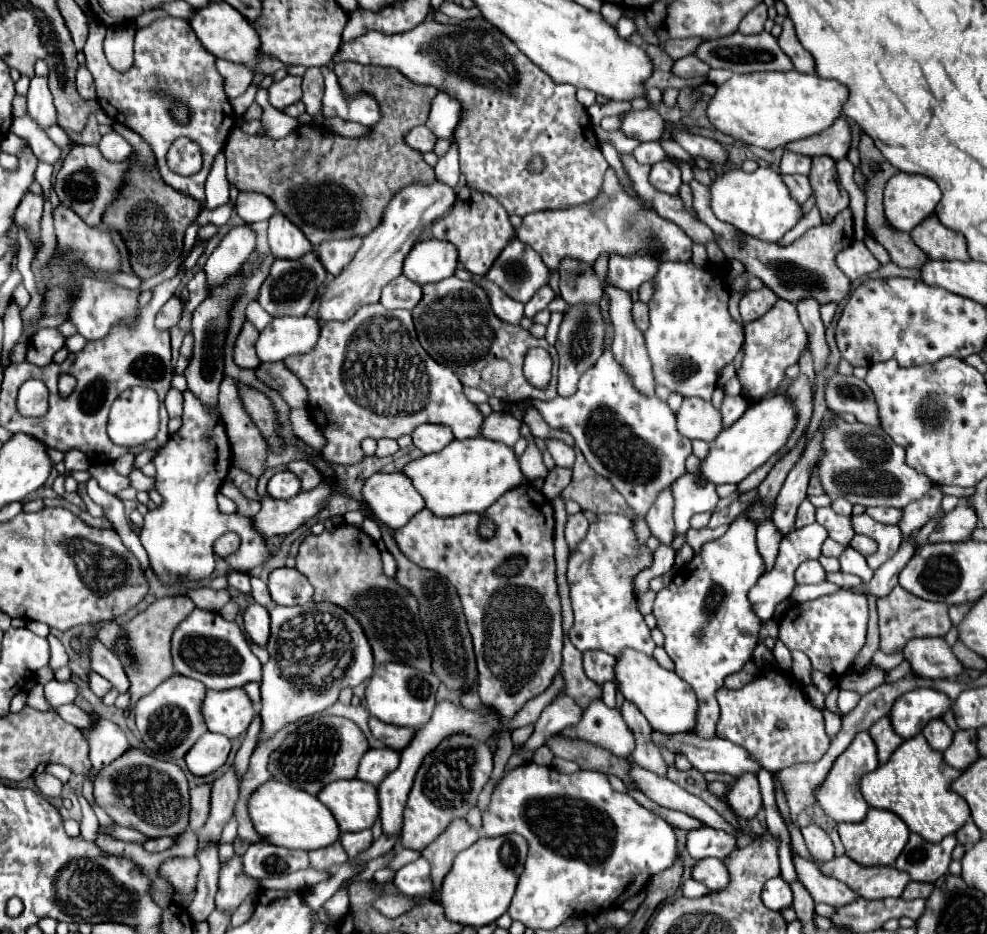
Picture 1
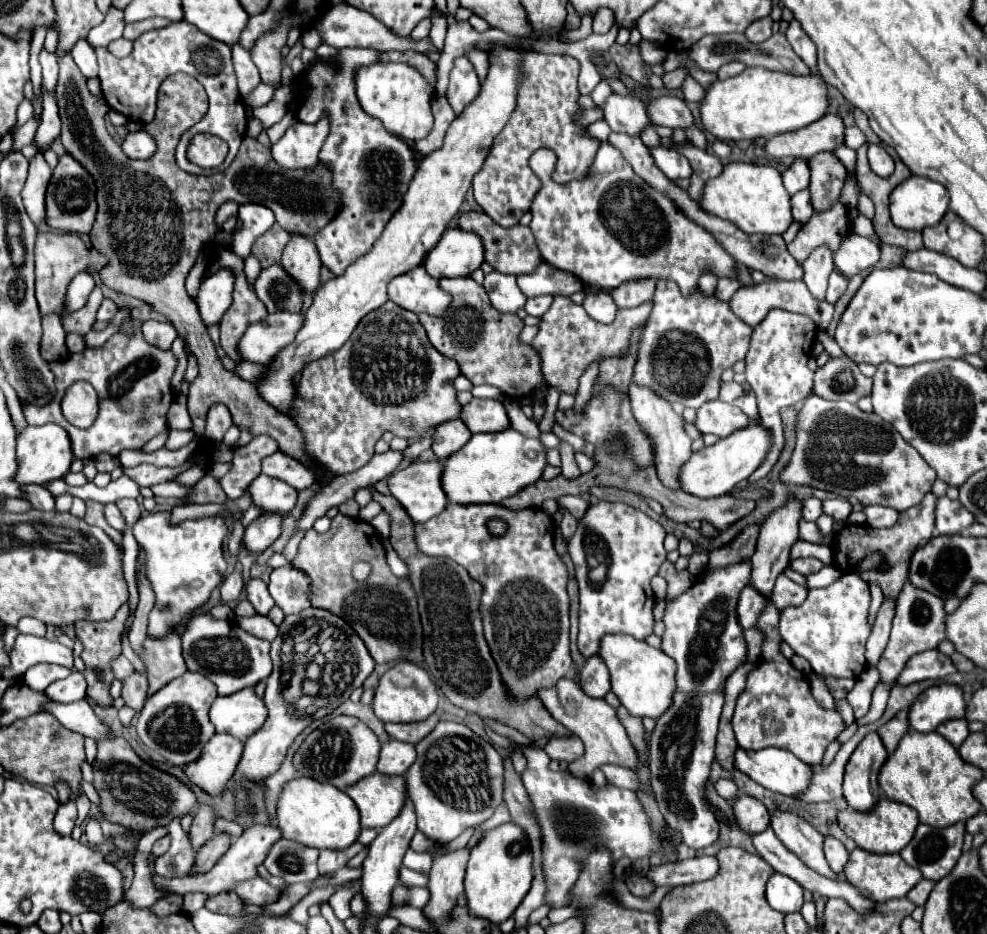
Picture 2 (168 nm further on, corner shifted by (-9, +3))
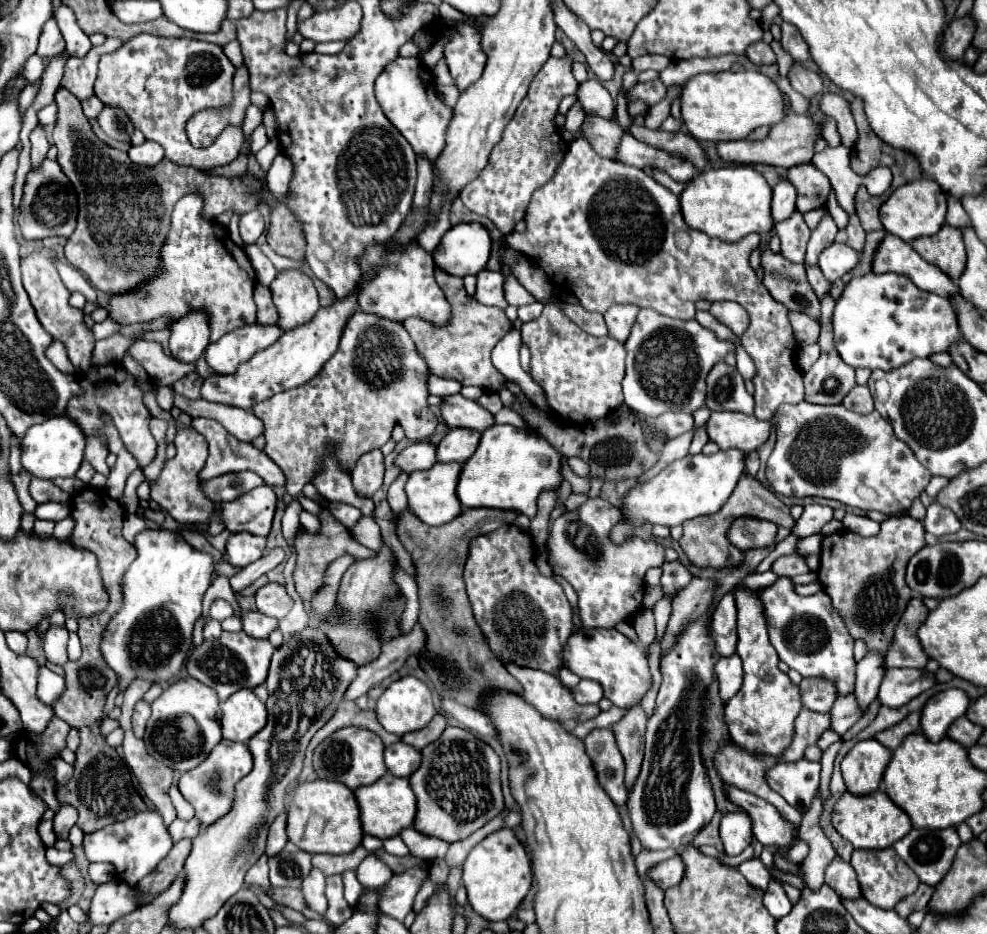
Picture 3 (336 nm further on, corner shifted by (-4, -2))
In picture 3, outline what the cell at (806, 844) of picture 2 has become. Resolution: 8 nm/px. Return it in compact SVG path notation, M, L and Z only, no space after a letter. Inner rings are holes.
M723 784L727 800L731 800L735 806L739 806L753 824L753 836L765 844L765 846L791 846L795 842L797 830L781 818L775 806L767 804L767 800L761 800L759 796L739 790L731 784Z

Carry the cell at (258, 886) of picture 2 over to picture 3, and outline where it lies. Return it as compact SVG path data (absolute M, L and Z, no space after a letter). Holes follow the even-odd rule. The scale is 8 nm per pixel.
M263 854L259 858L259 862L255 862L255 866L247 872L245 876L245 882L247 884L261 884L265 890L271 886L269 884L269 878L267 878L267 872L269 872L269 866L267 866L267 856Z

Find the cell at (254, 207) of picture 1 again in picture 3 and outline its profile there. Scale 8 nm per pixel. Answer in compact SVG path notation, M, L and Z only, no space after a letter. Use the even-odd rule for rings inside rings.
M257 210L241 216L239 232L241 232L241 238L243 238L245 244L255 244L257 238L263 234L263 230L265 230L265 222L263 222L263 216Z

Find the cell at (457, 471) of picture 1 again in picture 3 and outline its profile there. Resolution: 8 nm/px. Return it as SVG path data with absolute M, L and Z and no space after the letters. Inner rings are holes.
M493 424L487 428L481 436L479 448L475 454L463 464L459 486L457 486L457 496L465 508L497 508L497 510L515 510L521 514L527 514L533 518L537 514L537 499L543 490L555 490L563 482L561 474L563 466L563 456L541 436L519 430L513 426L497 426Z

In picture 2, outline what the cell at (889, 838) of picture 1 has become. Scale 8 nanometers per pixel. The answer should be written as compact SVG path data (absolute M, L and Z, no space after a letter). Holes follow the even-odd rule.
M882 797L876 807L868 813L858 813L852 809L846 809L840 813L840 827L842 831L856 841L856 845L868 853L900 853L904 845L914 837L914 831L918 827L918 813L902 803L894 803L886 797Z

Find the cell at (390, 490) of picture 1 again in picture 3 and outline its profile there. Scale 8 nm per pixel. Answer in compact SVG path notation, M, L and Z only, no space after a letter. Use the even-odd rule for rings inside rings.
M437 462L429 470L413 472L405 486L405 492L409 498L409 510L429 526L443 526L455 520L463 512L463 506L457 498L457 482L459 482L461 468L463 468L461 462L447 462L447 464Z

